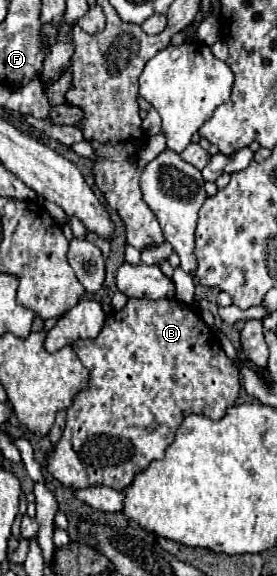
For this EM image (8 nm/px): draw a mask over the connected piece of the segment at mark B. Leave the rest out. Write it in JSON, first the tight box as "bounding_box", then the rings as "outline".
{"bounding_box":[45,298,239,492],"outline":[[[131,298],[121,310],[107,314],[105,326],[97,338],[73,342],[75,354],[89,370],[87,388],[81,390],[67,408],[67,426],[61,440],[45,456],[47,470],[67,488],[85,488],[105,484],[119,492],[131,484],[137,470],[147,468],[151,460],[161,460],[175,430],[189,414],[201,414],[219,420],[235,404],[239,394],[239,370],[221,350],[217,334],[197,316],[197,312],[175,300]]]}

